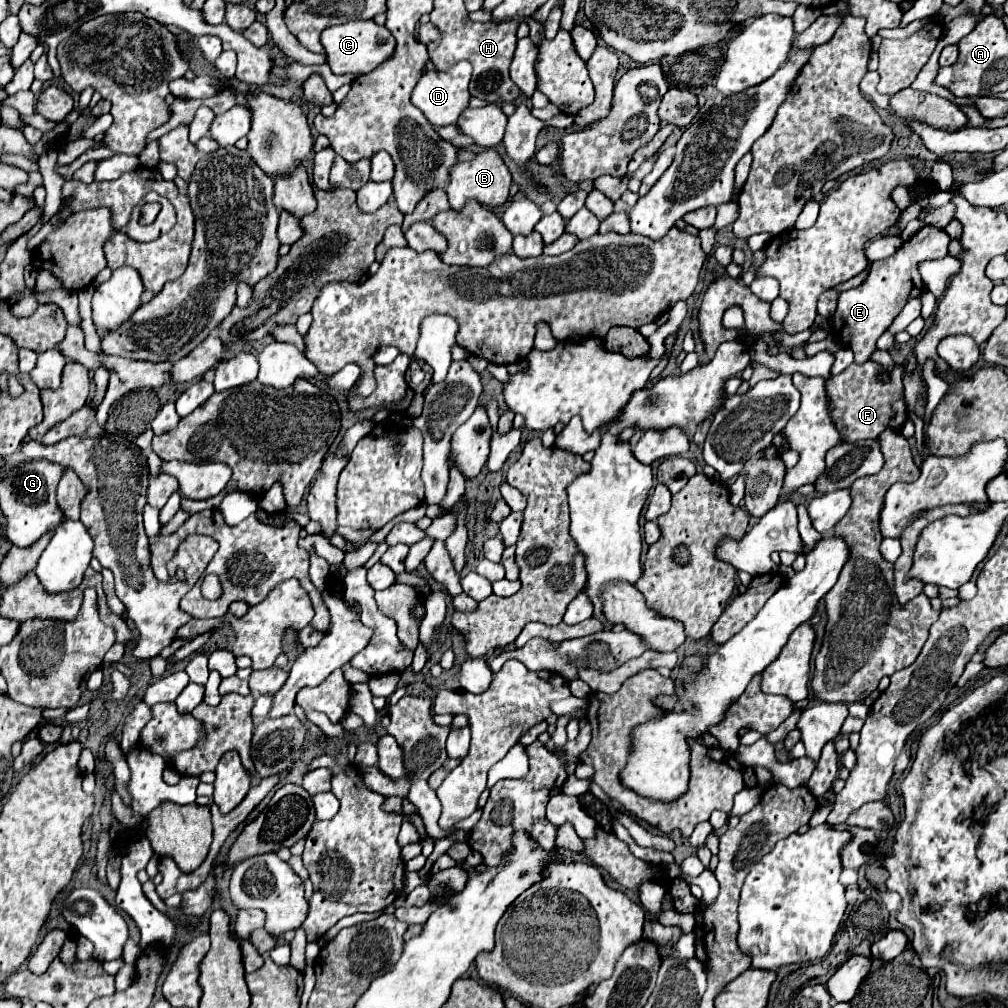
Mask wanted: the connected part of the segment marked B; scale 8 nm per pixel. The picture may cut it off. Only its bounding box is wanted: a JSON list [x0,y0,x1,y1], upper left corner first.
[446,149,510,209]

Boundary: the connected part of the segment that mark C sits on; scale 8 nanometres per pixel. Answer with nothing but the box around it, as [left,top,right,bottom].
[320,21,396,73]

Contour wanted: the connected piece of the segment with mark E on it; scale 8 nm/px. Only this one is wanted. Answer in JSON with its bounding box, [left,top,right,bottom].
[832,225,950,363]

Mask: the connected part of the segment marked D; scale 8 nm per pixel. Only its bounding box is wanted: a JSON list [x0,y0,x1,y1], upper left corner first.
[412,61,472,127]

